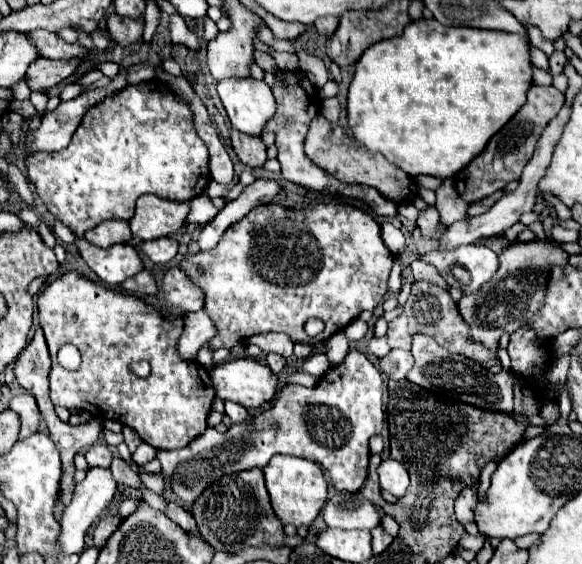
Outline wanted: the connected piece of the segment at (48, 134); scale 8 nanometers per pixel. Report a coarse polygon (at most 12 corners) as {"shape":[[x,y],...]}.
{"shape":[[105,88],[87,90],[44,114],[28,154],[66,148]]}

